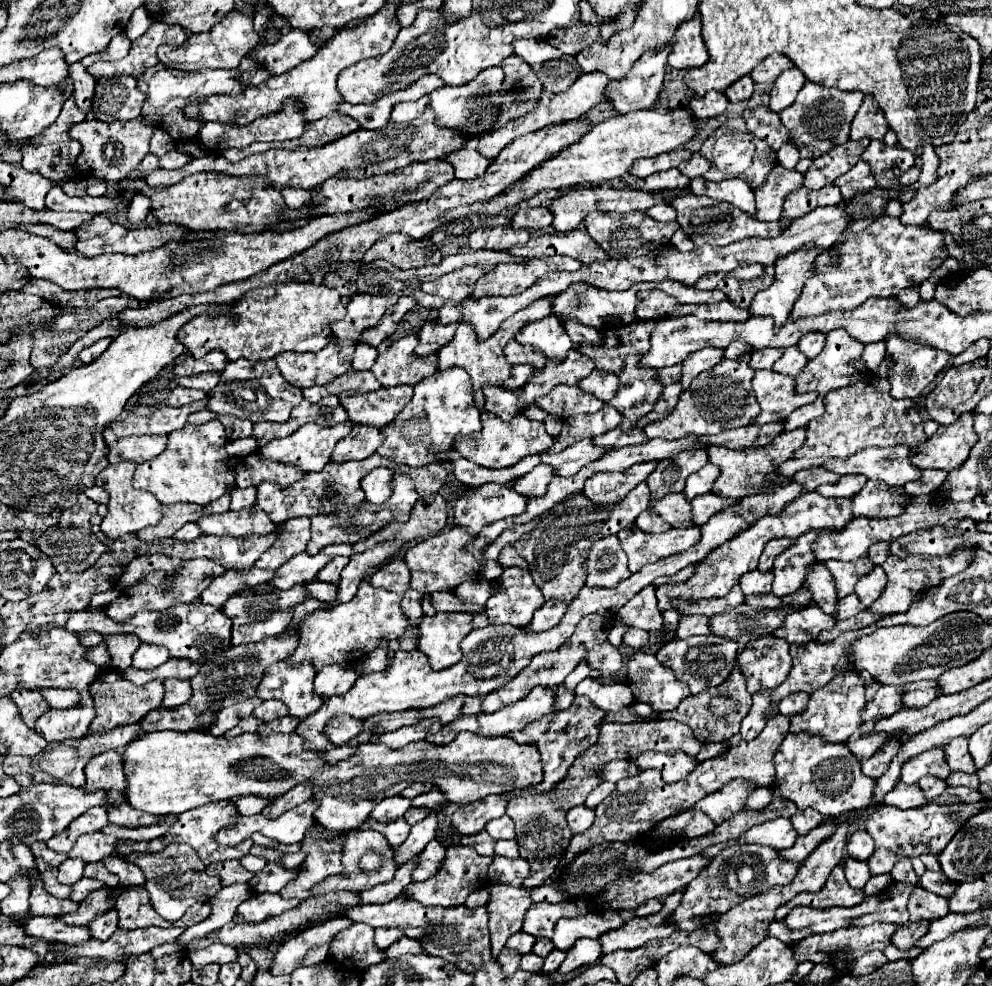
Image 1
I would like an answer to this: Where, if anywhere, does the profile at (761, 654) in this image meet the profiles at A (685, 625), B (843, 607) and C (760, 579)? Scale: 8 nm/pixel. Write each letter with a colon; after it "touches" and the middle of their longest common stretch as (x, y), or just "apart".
A: apart
B: apart
C: apart

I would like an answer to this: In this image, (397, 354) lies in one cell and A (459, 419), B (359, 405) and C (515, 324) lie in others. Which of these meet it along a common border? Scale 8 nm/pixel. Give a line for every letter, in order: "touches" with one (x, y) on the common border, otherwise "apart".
A: touches (425, 377)
B: touches (398, 385)
C: touches (437, 360)

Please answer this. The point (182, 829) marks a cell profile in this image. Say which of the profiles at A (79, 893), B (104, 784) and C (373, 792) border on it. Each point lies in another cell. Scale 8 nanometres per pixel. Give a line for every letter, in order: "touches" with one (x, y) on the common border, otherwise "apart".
A: apart
B: apart
C: touches (204, 804)

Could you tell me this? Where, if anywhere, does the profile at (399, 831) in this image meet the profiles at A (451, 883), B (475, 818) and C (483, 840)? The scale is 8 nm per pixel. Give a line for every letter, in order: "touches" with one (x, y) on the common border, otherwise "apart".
A: apart
B: apart
C: apart

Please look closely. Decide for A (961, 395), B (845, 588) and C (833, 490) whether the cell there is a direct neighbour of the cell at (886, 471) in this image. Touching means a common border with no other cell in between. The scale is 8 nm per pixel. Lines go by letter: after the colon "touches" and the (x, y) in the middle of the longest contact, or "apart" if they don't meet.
A: apart
B: apart
C: touches (855, 473)

